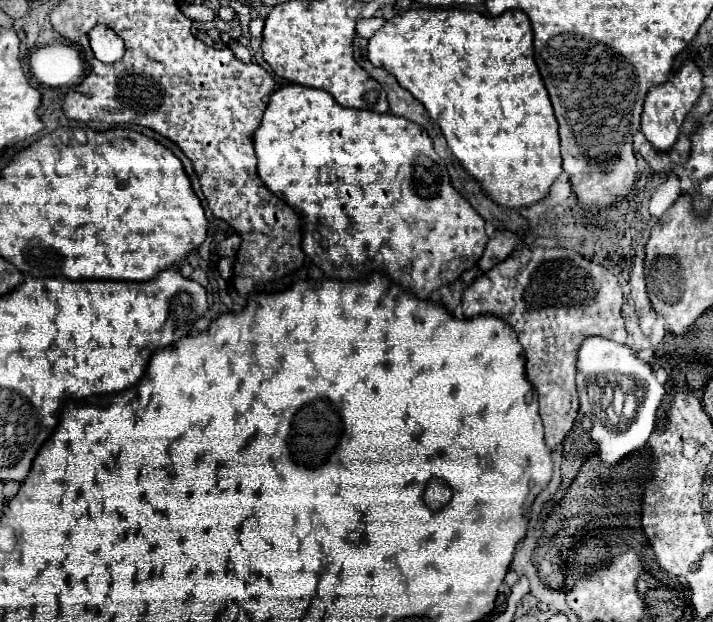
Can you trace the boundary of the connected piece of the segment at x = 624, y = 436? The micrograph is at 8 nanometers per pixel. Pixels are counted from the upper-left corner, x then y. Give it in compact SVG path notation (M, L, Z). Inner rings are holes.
M590 336L580 344L576 368L580 410L592 420L590 436L598 444L598 452L604 462L602 484L606 484L610 468L630 452L640 450L652 434L656 410L664 398L664 386L656 380L650 364L642 362L628 346L602 336ZM628 398L636 404L646 398L646 416L624 416L624 404Z

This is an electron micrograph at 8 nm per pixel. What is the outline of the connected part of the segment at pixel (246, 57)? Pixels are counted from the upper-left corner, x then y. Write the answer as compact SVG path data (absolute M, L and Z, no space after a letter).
M236 39L231 40L230 44L228 44L228 47L233 51L236 58L242 61L243 63L251 62L251 55L249 50L244 46L242 46L238 42L238 40Z

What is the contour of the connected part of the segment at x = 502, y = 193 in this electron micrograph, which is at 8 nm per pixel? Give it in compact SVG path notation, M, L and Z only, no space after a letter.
M416 8L416 10L408 10L408 12L404 12L404 14L396 16L396 18L388 20L386 26L382 30L378 30L368 40L368 60L374 66L382 66L384 70L388 70L398 80L398 84L402 88L406 88L418 102L424 104L424 108L428 110L430 118L434 122L438 122L438 126L442 128L442 134L448 140L448 148L460 160L462 168L480 182L482 192L492 202L496 202L498 206L508 208L508 210L518 210L518 208L524 208L524 206L532 206L532 204L542 202L550 194L550 186L562 174L558 122L554 118L554 110L552 110L552 104L550 104L550 96L548 96L548 92L544 88L542 76L540 76L540 72L536 68L536 62L534 62L534 46L532 46L534 34L532 34L532 28L530 26L532 24L530 24L528 16L522 10L506 10L504 14L492 18L492 16L482 16L478 12L460 10L460 8Z

